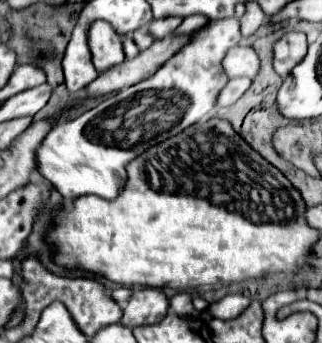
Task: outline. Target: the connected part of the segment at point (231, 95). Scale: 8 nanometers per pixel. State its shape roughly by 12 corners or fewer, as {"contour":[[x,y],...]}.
{"contour":[[248,77],[230,79],[218,97],[218,107],[236,103],[252,85]]}

